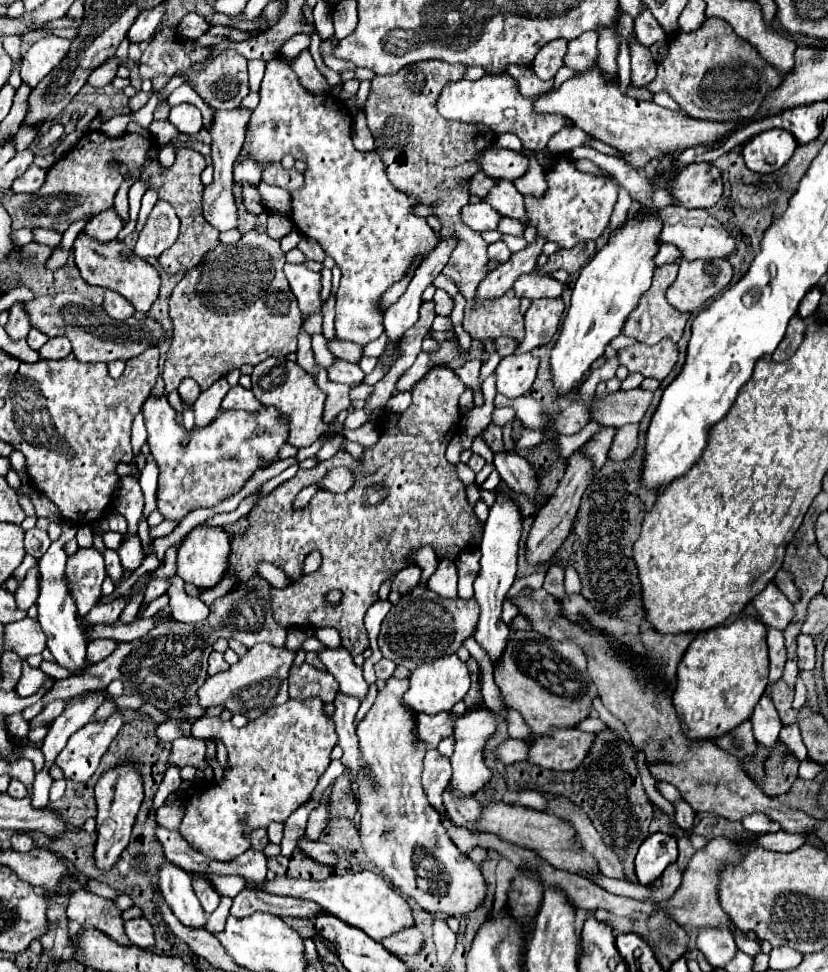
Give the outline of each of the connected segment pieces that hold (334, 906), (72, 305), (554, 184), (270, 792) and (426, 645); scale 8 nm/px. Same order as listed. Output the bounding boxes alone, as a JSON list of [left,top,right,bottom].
[[191,871,413,943],[23,293,163,363],[525,155,617,249],[179,697,337,861],[379,583,481,671]]

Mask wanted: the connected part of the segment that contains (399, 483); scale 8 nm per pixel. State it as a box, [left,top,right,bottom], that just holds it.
[229,369,483,655]

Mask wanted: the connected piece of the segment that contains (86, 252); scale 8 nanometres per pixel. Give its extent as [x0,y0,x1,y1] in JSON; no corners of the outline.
[73,233,159,313]

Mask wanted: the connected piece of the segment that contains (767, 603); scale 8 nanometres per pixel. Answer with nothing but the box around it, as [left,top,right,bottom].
[751,583,795,631]

